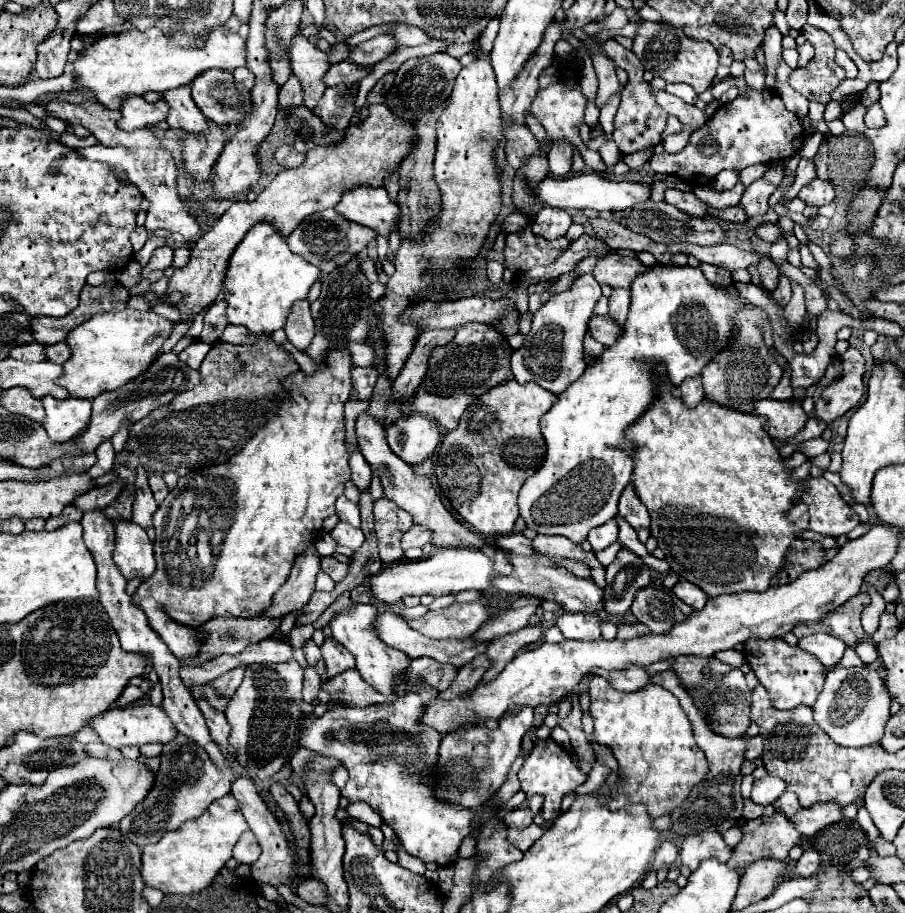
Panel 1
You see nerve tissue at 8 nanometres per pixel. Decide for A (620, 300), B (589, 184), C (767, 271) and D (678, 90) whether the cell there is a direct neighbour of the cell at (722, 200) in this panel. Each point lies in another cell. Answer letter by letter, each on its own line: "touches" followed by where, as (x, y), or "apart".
A: apart
B: apart
C: apart
D: apart

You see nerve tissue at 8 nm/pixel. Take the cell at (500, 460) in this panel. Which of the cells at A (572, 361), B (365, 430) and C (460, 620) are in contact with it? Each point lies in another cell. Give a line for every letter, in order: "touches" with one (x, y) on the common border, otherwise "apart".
A: touches (537, 385)
B: touches (477, 532)
C: apart

